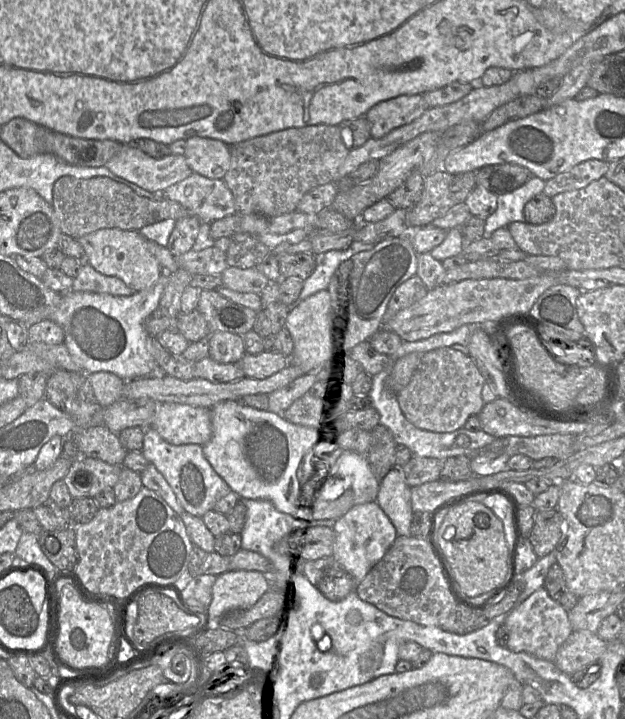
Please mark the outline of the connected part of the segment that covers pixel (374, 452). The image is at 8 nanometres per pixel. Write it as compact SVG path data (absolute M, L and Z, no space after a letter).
M378 425L371 433L371 445L366 457L372 472L381 482L395 466L397 444L391 431L383 425Z

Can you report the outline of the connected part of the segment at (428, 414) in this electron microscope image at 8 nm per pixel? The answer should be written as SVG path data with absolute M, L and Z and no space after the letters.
M442 347L422 355L411 381L396 397L404 416L415 427L449 433L464 427L471 415L478 415L482 410L484 384L484 377L468 354Z

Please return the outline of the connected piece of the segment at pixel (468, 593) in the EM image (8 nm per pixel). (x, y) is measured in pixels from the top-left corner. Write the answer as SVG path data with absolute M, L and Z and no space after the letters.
M467 501L447 511L436 533L437 543L446 558L460 594L465 600L507 585L508 546L502 521L483 503Z

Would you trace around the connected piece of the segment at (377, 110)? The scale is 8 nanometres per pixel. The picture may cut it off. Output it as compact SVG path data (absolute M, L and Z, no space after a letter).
M422 94L401 95L374 105L365 114L365 118L367 118L371 124L371 136L373 138L382 138L392 130L409 124L419 118L427 109L428 105Z

